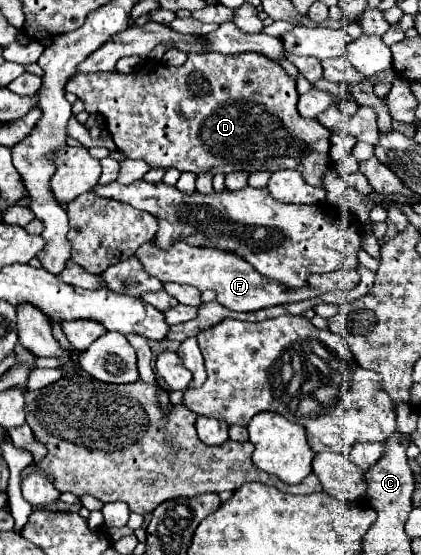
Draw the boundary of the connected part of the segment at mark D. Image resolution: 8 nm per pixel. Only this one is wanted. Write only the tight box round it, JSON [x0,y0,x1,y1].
[66,53,334,187]

